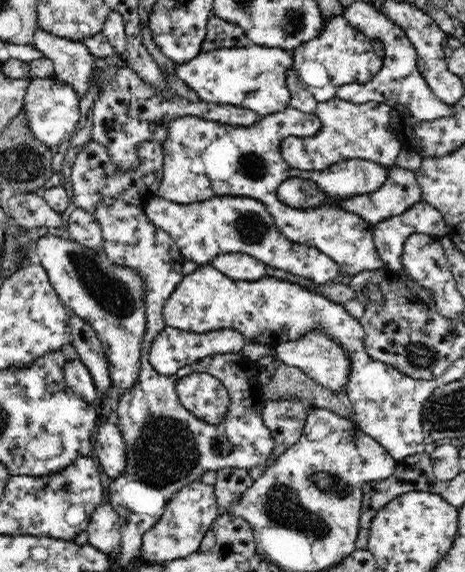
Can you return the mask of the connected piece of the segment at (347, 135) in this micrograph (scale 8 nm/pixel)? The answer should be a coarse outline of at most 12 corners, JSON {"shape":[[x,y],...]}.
{"shape":[[334,97],[318,134],[288,136],[290,167],[319,171],[354,158],[386,168],[403,146],[391,108]]}

